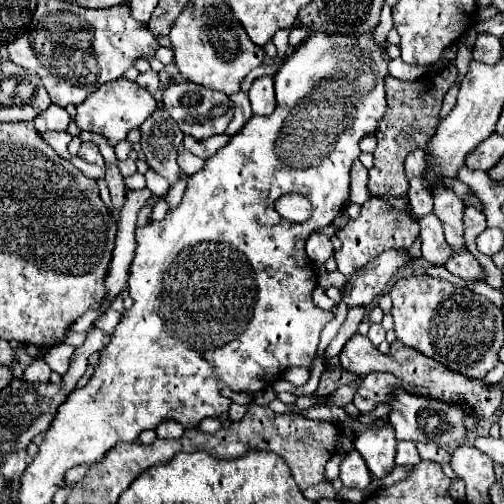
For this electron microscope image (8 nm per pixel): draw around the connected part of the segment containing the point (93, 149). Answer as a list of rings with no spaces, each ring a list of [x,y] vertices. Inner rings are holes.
[[[82,142],[80,146],[80,152],[78,156],[90,164],[98,164],[98,166],[104,166],[104,160],[102,160],[102,154],[98,150],[98,144],[96,142]]]

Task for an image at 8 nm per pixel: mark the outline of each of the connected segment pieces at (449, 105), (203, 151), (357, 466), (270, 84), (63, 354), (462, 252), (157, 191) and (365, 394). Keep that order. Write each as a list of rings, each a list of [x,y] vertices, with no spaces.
[[[454,84],[454,86],[446,92],[446,96],[444,96],[444,104],[442,104],[442,110],[440,110],[440,120],[442,120],[444,116],[448,116],[450,110],[454,108],[454,104],[456,104],[456,94],[458,94],[458,84]]]
[[[222,134],[222,136],[216,136],[216,140],[214,138],[208,138],[208,140],[196,140],[196,138],[192,138],[192,136],[184,136],[184,146],[186,146],[186,150],[192,150],[198,158],[202,158],[202,160],[208,160],[212,154],[216,154],[226,142],[228,142],[230,138],[226,136],[226,134]]]
[[[350,450],[346,454],[346,458],[340,464],[340,480],[346,488],[358,488],[358,490],[366,490],[372,474],[368,472],[368,466],[364,464],[364,458],[360,456],[360,452]]]
[[[260,76],[252,82],[250,88],[250,104],[254,114],[272,114],[276,108],[276,100],[274,100],[274,80],[272,76]]]
[[[58,344],[58,346],[54,346],[54,348],[50,348],[46,352],[46,364],[54,372],[58,372],[62,376],[62,372],[68,370],[68,362],[70,362],[72,352],[74,352],[74,346],[70,346],[70,344]]]
[[[460,248],[460,250],[452,252],[452,258],[448,258],[444,268],[456,276],[466,278],[466,280],[476,280],[476,278],[484,276],[478,260],[468,252],[468,248]]]
[[[148,169],[144,177],[146,186],[150,188],[153,196],[162,197],[169,191],[170,186],[168,186],[168,182],[162,176],[158,176],[153,170]]]
[[[370,372],[366,376],[360,376],[356,380],[356,392],[354,392],[354,406],[366,414],[380,402],[388,402],[388,394],[392,388],[398,386],[392,374],[380,374],[380,372]]]

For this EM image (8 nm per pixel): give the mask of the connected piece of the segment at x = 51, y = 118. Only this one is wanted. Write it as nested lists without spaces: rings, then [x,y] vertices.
[[[48,106],[44,112],[40,112],[34,118],[34,128],[44,134],[48,130],[66,130],[66,126],[70,124],[70,114],[62,108],[62,106]]]

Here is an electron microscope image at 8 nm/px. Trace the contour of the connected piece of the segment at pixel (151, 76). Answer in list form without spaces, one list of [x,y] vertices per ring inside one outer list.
[[[150,70],[150,72],[146,72],[146,74],[138,74],[136,82],[138,82],[142,88],[146,88],[150,94],[154,94],[154,92],[158,90],[158,72]]]

